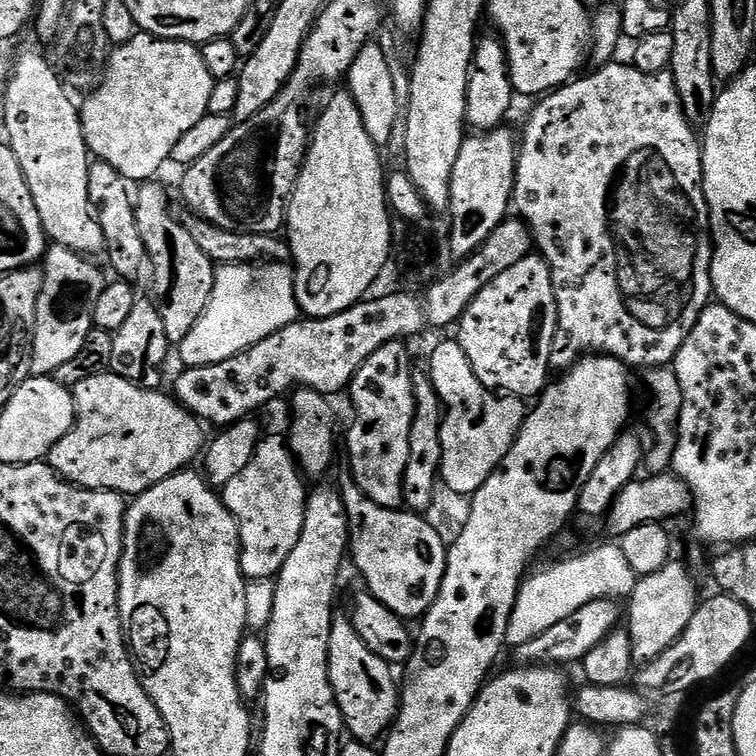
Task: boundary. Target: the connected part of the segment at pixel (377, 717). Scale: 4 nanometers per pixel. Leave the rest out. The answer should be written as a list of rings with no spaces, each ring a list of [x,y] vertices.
[[[337,615],[332,621],[332,629],[330,630],[330,642],[328,643],[328,673],[330,674],[330,686],[334,690],[334,698],[338,702],[340,707],[340,713],[344,719],[344,726],[347,735],[351,737],[353,741],[356,742],[376,742],[381,739],[391,729],[395,719],[397,711],[400,707],[400,694],[401,689],[398,687],[398,680],[392,677],[392,672],[394,672],[393,665],[386,663],[382,658],[378,658],[378,654],[374,654],[370,650],[370,646],[366,646],[366,642],[362,642],[362,638],[358,634],[358,630],[354,627],[351,619],[347,615],[340,616]]]

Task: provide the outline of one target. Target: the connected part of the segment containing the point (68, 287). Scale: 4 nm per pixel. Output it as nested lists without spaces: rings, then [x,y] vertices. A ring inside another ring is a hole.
[[[52,244],[45,251],[42,261],[44,282],[42,294],[38,294],[34,322],[33,376],[52,376],[58,366],[66,366],[66,362],[70,362],[70,358],[74,358],[78,350],[86,346],[86,338],[94,331],[92,311],[106,286],[104,272],[96,262],[61,244]]]

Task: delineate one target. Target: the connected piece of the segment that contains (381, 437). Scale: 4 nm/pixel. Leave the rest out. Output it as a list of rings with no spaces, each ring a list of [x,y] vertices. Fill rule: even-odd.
[[[400,342],[382,346],[356,371],[350,385],[356,417],[348,428],[352,479],[378,506],[397,510],[405,507],[404,475],[406,462],[410,462],[410,426],[414,422],[418,391],[412,384],[412,360],[404,347]]]

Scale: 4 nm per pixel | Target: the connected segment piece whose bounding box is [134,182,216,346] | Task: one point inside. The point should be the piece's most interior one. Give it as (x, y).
(183, 278)

